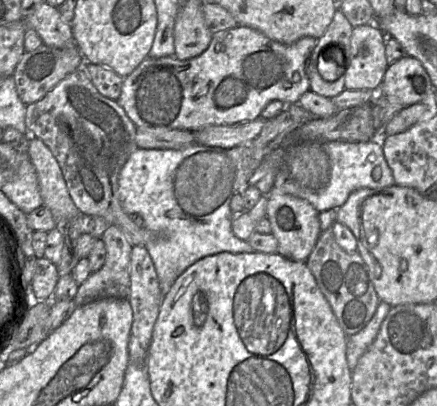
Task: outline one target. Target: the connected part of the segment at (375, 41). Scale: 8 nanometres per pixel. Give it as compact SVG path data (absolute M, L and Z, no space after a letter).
M376 24L359 25L353 28L350 61L344 73L346 89L374 90L382 84L389 66L385 54L386 37Z

